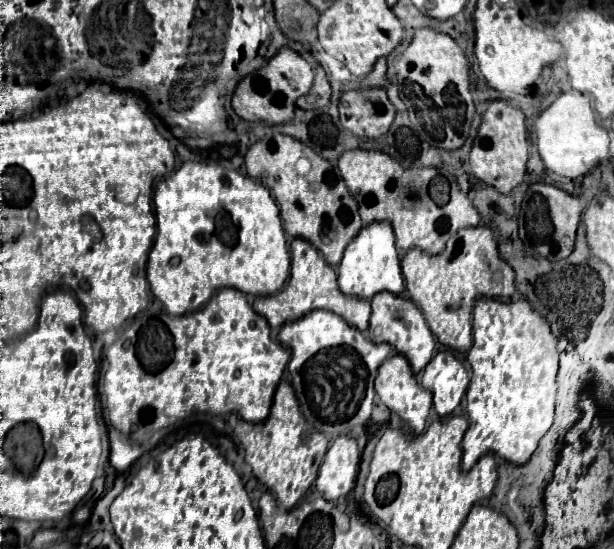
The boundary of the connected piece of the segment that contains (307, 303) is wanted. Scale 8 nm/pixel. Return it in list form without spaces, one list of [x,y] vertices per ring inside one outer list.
[[[292,240],[290,258],[292,258],[292,274],[286,282],[286,288],[274,296],[254,300],[254,310],[268,320],[270,328],[278,330],[286,322],[306,316],[310,310],[334,312],[340,318],[348,320],[348,324],[352,324],[360,332],[364,332],[368,328],[370,302],[368,300],[352,300],[352,296],[344,296],[340,292],[338,276],[336,276],[334,268],[326,264],[326,260],[320,256],[320,252],[316,252],[316,248],[312,248],[312,244],[302,242],[302,240]]]

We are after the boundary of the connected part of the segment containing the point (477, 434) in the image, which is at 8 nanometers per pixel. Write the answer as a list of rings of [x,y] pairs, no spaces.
[[[478,300],[472,318],[474,344],[468,352],[472,368],[466,394],[468,430],[462,440],[462,470],[470,470],[484,454],[498,454],[514,466],[530,460],[554,418],[558,352],[548,322],[520,300]]]

